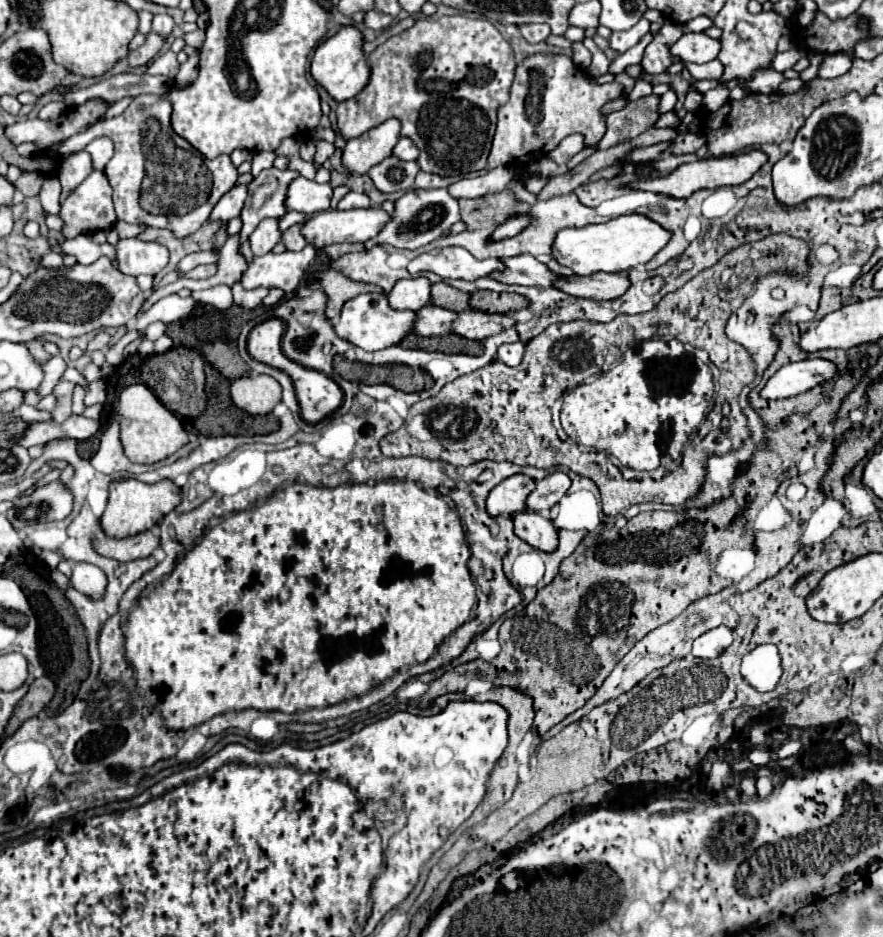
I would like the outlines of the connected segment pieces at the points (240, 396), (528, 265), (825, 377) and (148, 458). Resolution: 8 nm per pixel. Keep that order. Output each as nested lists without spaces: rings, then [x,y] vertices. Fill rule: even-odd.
[[[252,374],[234,380],[230,386],[230,396],[234,404],[248,414],[270,414],[282,398],[282,388],[278,380],[268,374]]]
[[[530,254],[508,258],[504,260],[504,264],[506,270],[492,272],[490,278],[506,284],[524,284],[524,286],[538,286],[538,288],[552,288],[554,278],[558,278],[548,266],[542,266],[542,262],[530,258]]]
[[[808,358],[802,362],[792,362],[782,366],[762,388],[762,398],[790,398],[812,390],[816,384],[824,384],[838,372],[834,362],[824,358]]]
[[[134,384],[124,388],[118,400],[116,414],[120,418],[120,440],[126,456],[138,464],[154,464],[166,460],[184,444],[188,444],[188,432],[176,414],[170,414],[162,402],[154,396],[154,392],[146,384]]]

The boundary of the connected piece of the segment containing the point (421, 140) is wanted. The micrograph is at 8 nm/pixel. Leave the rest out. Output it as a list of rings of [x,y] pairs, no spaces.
[[[462,14],[420,18],[412,28],[390,36],[380,44],[372,54],[368,54],[368,60],[372,66],[370,82],[358,96],[340,102],[336,110],[344,138],[356,138],[396,116],[402,122],[402,136],[408,136],[420,148],[418,164],[422,170],[442,176],[484,170],[496,128],[496,110],[508,100],[516,68],[510,44],[490,22]]]

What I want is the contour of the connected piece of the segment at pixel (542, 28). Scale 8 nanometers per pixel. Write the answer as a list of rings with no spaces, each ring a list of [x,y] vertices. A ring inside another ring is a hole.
[[[522,24],[520,32],[528,42],[544,42],[550,36],[550,26],[546,26],[546,24]]]

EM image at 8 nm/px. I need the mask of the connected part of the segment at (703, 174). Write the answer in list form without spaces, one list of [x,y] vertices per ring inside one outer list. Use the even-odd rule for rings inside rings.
[[[750,150],[750,152],[742,152],[742,154],[732,154],[732,156],[722,156],[722,158],[704,158],[704,160],[696,160],[692,164],[682,164],[678,166],[672,174],[668,176],[658,176],[658,178],[644,178],[638,182],[632,182],[632,188],[640,188],[640,190],[650,190],[650,192],[660,192],[660,194],[668,194],[674,198],[688,198],[694,192],[708,188],[708,190],[716,190],[722,186],[736,186],[742,184],[746,180],[750,180],[764,164],[768,162],[768,156],[762,150]]]

